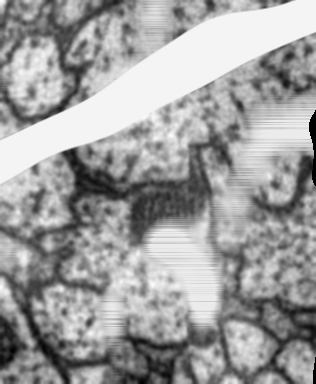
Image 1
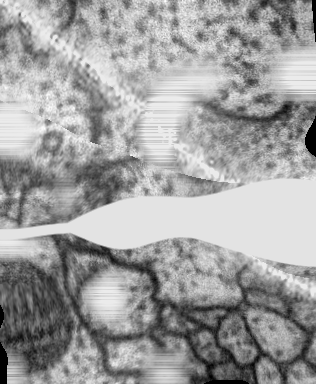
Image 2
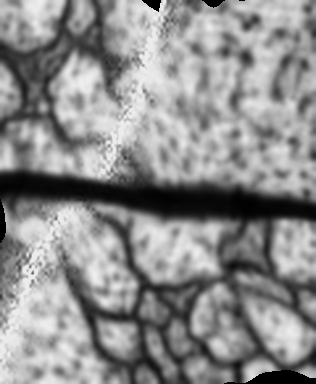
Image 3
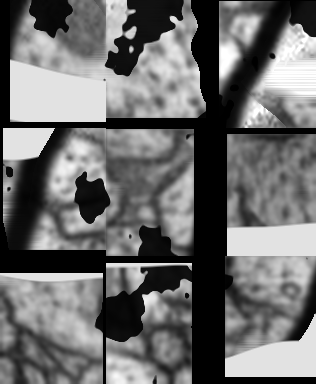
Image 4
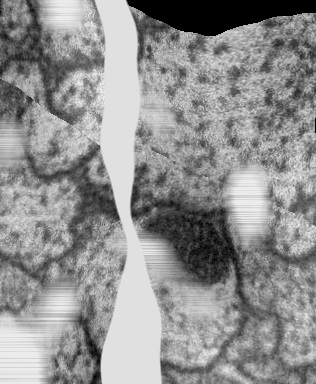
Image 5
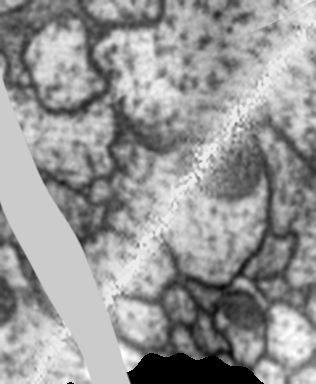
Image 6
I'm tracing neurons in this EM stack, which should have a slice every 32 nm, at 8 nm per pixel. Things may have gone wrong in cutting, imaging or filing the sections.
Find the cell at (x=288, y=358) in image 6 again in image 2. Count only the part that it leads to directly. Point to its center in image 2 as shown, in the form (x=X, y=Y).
(x=276, y=335)

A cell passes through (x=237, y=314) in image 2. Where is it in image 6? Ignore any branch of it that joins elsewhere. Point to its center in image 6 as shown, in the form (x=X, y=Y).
(x=242, y=314)

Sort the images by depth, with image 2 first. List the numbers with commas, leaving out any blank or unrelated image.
2, 4, 3, 1, 5, 6

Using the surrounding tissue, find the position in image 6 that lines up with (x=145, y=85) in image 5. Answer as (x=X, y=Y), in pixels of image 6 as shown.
(x=160, y=50)

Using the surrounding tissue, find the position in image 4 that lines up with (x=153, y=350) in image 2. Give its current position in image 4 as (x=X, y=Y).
(x=12, y=372)

